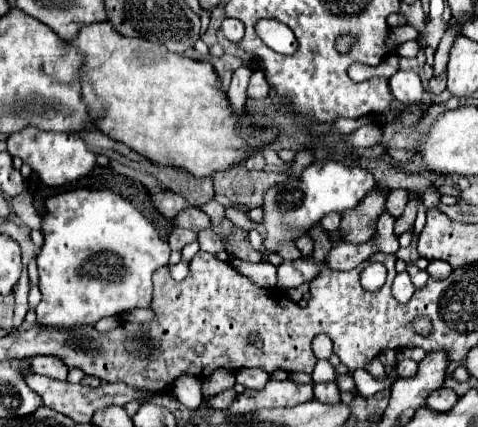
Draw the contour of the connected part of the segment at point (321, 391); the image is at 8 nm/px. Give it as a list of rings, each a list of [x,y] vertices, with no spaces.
[[[315,383],[313,391],[315,391],[315,399],[321,401],[321,403],[337,403],[337,401],[341,401],[337,383]]]

